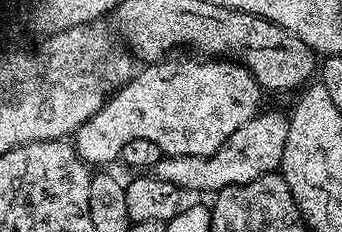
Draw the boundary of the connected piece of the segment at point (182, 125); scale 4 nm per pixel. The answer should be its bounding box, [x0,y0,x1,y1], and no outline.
[72,59,264,167]

